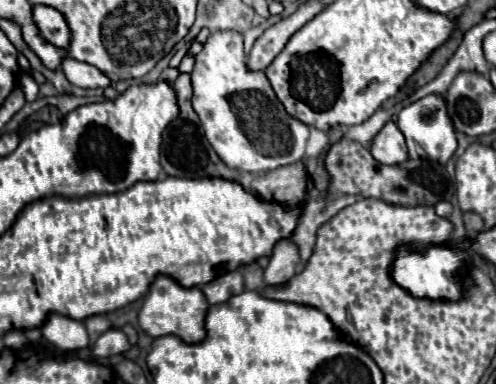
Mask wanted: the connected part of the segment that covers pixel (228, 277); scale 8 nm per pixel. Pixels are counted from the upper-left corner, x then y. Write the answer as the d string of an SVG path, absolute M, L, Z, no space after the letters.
M226 271L224 275L220 275L220 279L212 279L212 283L206 283L202 287L206 299L210 305L214 303L224 303L228 301L232 295L238 295L244 291L244 279L240 275L240 271Z

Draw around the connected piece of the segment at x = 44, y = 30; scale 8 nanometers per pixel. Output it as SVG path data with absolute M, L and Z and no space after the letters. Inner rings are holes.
M36 5L34 7L34 23L40 27L40 35L56 47L68 47L70 31L68 23L64 23L64 15L54 7Z

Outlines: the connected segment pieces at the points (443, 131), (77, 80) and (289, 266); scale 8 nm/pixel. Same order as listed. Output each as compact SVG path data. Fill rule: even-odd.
M426 95L422 99L406 105L398 113L396 125L402 131L402 135L406 137L406 147L408 147L410 159L420 157L420 159L432 159L432 161L446 163L458 147L456 129L452 127L452 119L448 119L448 107L444 103L444 95Z
M64 59L62 61L62 71L66 75L66 79L82 89L106 89L110 85L110 79L96 67L92 67L90 63L80 63L76 59Z
M280 239L270 255L270 263L264 271L264 283L266 285L280 285L286 283L296 273L296 265L300 261L298 247L292 243L292 239Z

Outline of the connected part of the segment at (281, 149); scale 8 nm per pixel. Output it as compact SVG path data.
M210 33L194 61L194 71L190 73L192 107L202 121L208 143L230 169L260 175L298 163L304 157L308 125L284 111L264 71L250 71L246 67L242 33Z

